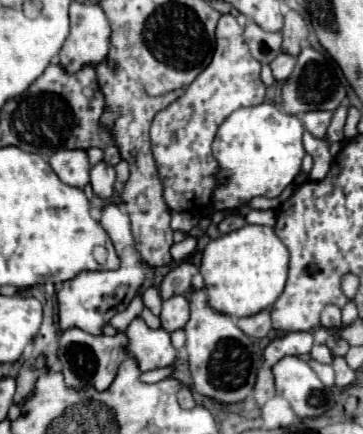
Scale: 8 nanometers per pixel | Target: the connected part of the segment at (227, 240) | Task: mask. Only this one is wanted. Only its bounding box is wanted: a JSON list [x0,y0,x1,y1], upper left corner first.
[201,225,289,317]

